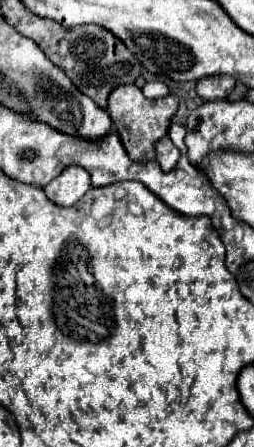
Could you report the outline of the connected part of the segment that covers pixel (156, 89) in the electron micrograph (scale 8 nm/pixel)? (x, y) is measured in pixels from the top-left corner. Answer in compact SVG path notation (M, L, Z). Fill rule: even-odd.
M145 82L145 86L143 86L143 94L145 94L145 98L157 100L157 98L167 96L167 94L169 94L169 88L167 88L163 82Z

